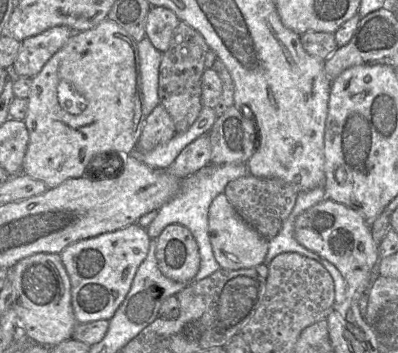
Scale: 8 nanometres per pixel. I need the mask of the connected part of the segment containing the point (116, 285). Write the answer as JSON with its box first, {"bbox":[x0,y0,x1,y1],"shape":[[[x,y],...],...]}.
{"bbox":[61,223,150,324],"shape":[[[138,223],[83,239],[61,252],[63,265],[71,281],[71,301],[78,324],[110,320],[128,294],[140,264],[146,258],[150,237]]]}

